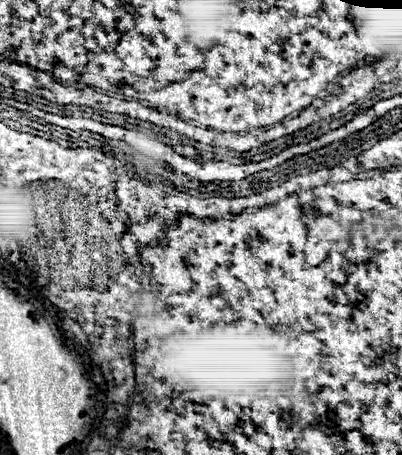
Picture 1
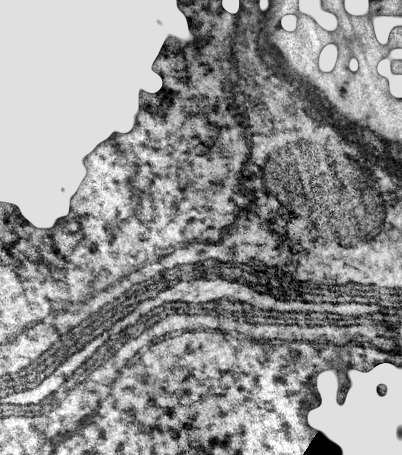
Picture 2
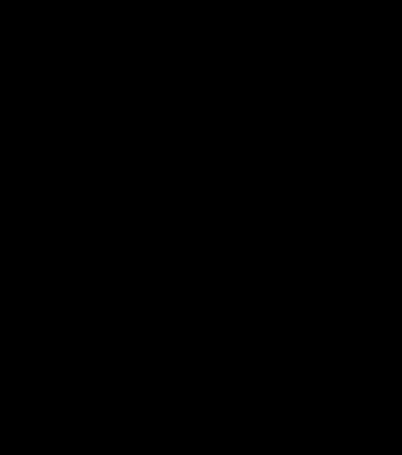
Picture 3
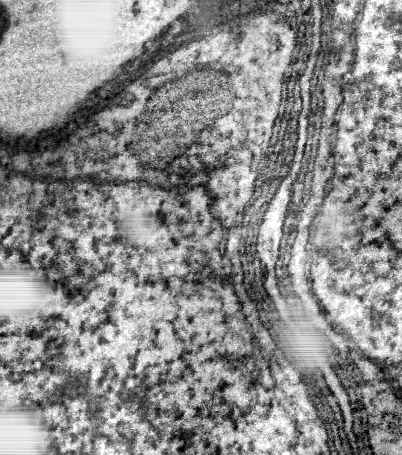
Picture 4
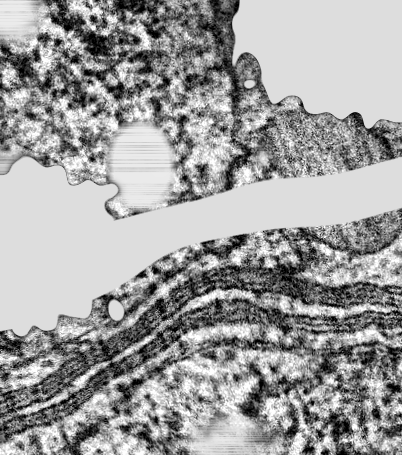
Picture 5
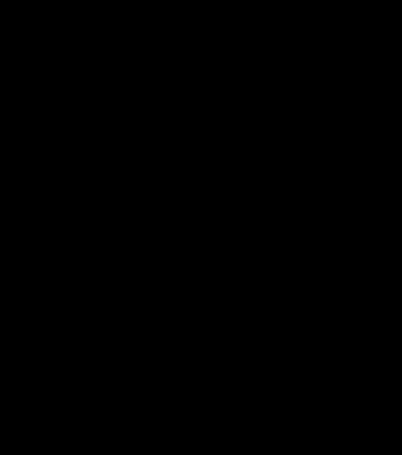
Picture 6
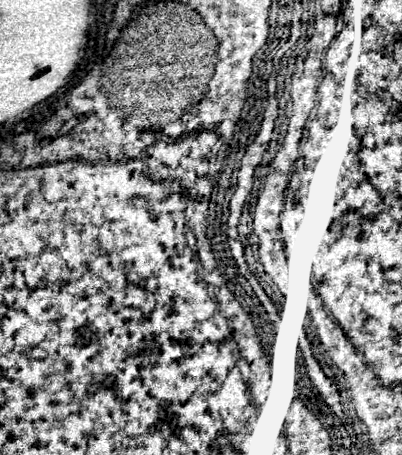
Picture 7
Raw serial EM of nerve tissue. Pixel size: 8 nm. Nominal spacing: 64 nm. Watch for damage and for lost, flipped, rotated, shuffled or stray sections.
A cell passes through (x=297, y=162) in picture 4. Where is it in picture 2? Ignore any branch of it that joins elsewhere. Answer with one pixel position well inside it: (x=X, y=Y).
(x=202, y=291)

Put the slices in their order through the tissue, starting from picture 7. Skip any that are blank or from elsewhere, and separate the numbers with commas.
7, 5, 1, 2, 4

